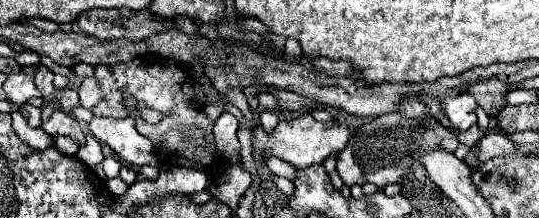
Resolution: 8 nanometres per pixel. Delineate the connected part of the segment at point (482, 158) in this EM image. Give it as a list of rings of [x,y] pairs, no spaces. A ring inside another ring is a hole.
[[[494,133],[494,135],[484,135],[478,145],[476,145],[476,163],[482,165],[492,157],[498,155],[508,155],[516,149],[516,145],[512,141],[506,139],[504,133]]]

